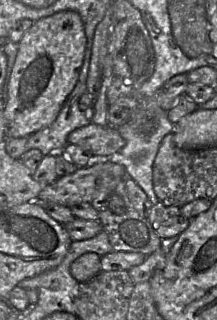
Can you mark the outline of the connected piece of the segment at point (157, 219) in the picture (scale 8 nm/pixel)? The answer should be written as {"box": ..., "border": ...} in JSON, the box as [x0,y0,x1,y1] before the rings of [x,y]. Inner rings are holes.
{"box":[148,201,191,239],"border":[[[161,201],[153,205],[148,220],[161,239],[179,236],[191,222],[191,219],[182,215],[181,207],[167,206]]]}

